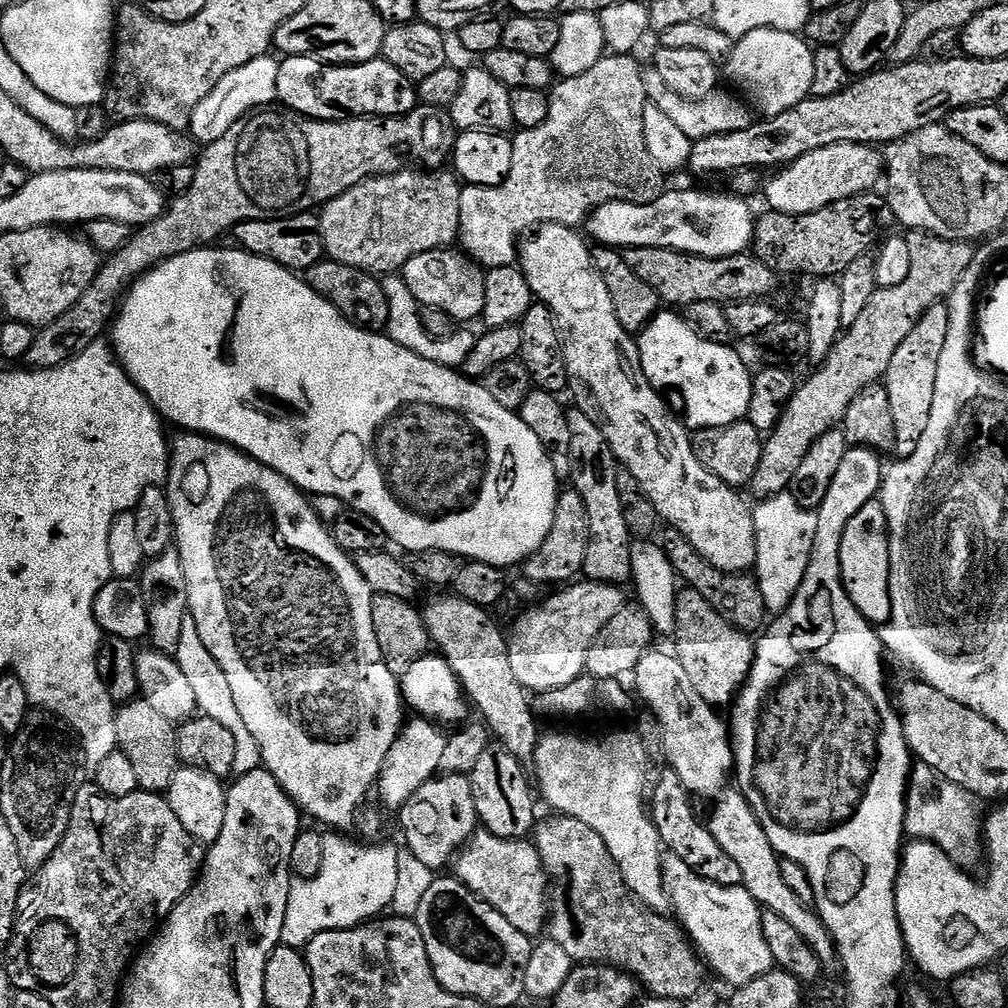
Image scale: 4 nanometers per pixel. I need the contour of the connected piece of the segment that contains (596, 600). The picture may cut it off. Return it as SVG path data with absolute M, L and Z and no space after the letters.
M585 579L584 584L580 583L572 582L553 591L556 593L549 600L542 601L537 608L530 609L525 616L518 617L512 632L510 628L508 636L510 666L513 668L515 676L518 677L518 682L522 682L522 686L529 693L539 694L558 690L562 686L570 686L570 682L585 675L586 654L590 650L594 638L598 636L602 626L606 626L606 622L610 622L610 618L614 618L614 614L618 614L626 607L623 587L615 584L599 584L598 581L590 579Z

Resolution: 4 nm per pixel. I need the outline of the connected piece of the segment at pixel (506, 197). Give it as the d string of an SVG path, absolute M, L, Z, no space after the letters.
M606 54L597 64L590 66L590 70L586 70L586 74L578 74L577 76L569 76L561 79L551 89L546 122L542 122L542 126L534 126L533 128L517 131L515 133L517 136L513 135L511 137L512 165L510 166L510 174L506 174L504 181L498 186L482 186L481 188L468 186L461 191L458 244L481 268L487 270L489 268L513 267L518 260L518 241L525 233L535 229L539 225L561 224L567 228L576 228L587 221L595 208L602 206L606 202L621 200L622 202L630 202L631 204L649 204L657 200L665 191L665 173L661 172L658 165L652 161L650 154L646 150L646 142L642 134L642 114L644 113L646 103L645 77L643 75L640 76L640 68L632 59L633 57L628 54Z

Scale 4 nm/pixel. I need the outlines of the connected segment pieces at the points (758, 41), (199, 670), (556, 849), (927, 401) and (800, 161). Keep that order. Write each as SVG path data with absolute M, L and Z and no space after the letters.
M759 28L735 41L724 66L729 80L737 87L734 88L756 112L765 117L777 116L811 95L813 54L813 47L799 33Z
M194 626L184 629L183 652L184 656L182 655L180 660L182 674L186 674L186 678L190 678L190 686L194 686L199 711L203 715L214 718L214 722L222 722L222 726L226 726L226 730L230 730L230 734L234 734L235 771L243 774L261 767L262 761L256 745L256 738L250 734L250 730L246 730L246 722L242 722L242 714L238 714L238 710L234 706L230 694L230 682L226 682L226 674L220 669L218 662L214 662L214 658L206 650L206 646Z
M552 814L549 817L549 820L541 819L537 823L534 843L544 864L544 871L548 873L552 891L550 900L555 905L548 913L546 925L550 939L562 946L562 950L566 950L566 954L570 954L570 958L577 965L607 964L609 968L627 972L643 987L645 984L653 997L678 999L683 1002L691 1000L701 991L700 983L704 980L706 968L682 931L681 925L675 919L645 907L632 895L628 883L612 863L612 856L606 850L606 844L598 834L594 834L594 830L590 830L590 826L569 816Z
M940 301L930 306L915 323L914 329L898 346L890 360L882 380L889 395L890 410L893 413L896 443L895 455L899 459L909 457L917 449L926 432L929 412L934 400L934 382L937 381L938 360L949 333L949 310L947 303Z
M835 144L802 154L794 163L781 167L765 186L767 207L773 212L801 216L842 202L842 198L873 191L886 172L885 157L876 152L879 151L867 144Z

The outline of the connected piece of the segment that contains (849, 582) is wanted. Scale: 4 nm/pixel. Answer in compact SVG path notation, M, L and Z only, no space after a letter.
M873 502L862 506L846 526L840 547L840 573L844 579L844 589L854 602L857 610L873 626L887 625L892 618L890 582L890 542L888 541L888 519L883 503Z

